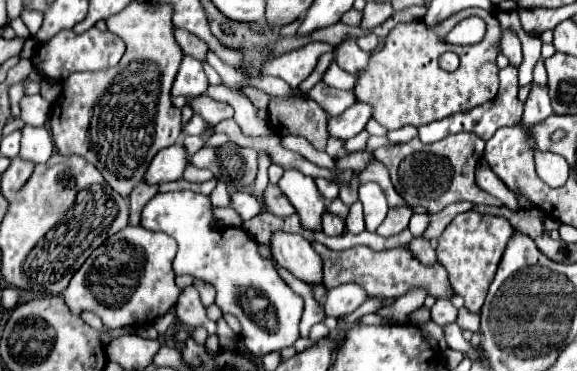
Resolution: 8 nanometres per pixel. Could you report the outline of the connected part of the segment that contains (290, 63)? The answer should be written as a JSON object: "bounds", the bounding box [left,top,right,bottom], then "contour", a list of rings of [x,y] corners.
{"bounds":[263,43,335,87],"contour":[[[309,43],[297,51],[269,59],[263,67],[263,75],[273,75],[287,81],[291,87],[299,87],[299,83],[305,81],[315,69],[319,57],[333,49],[335,47],[329,43]]]}

